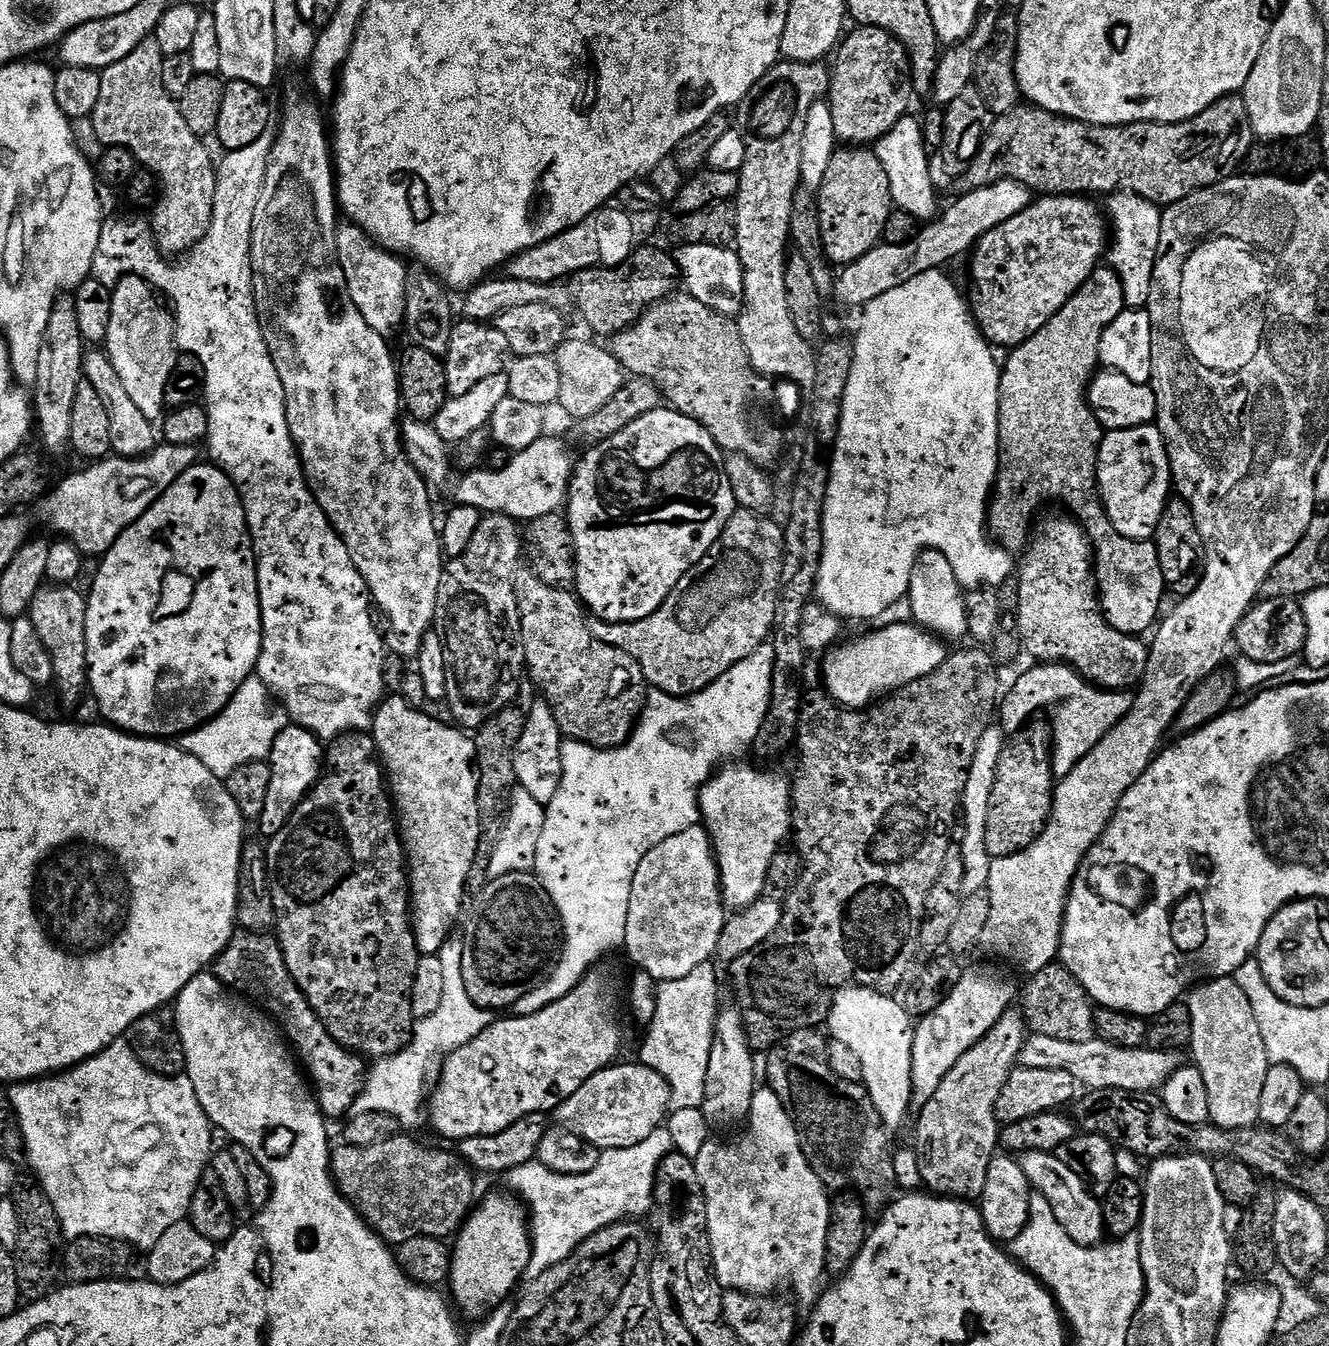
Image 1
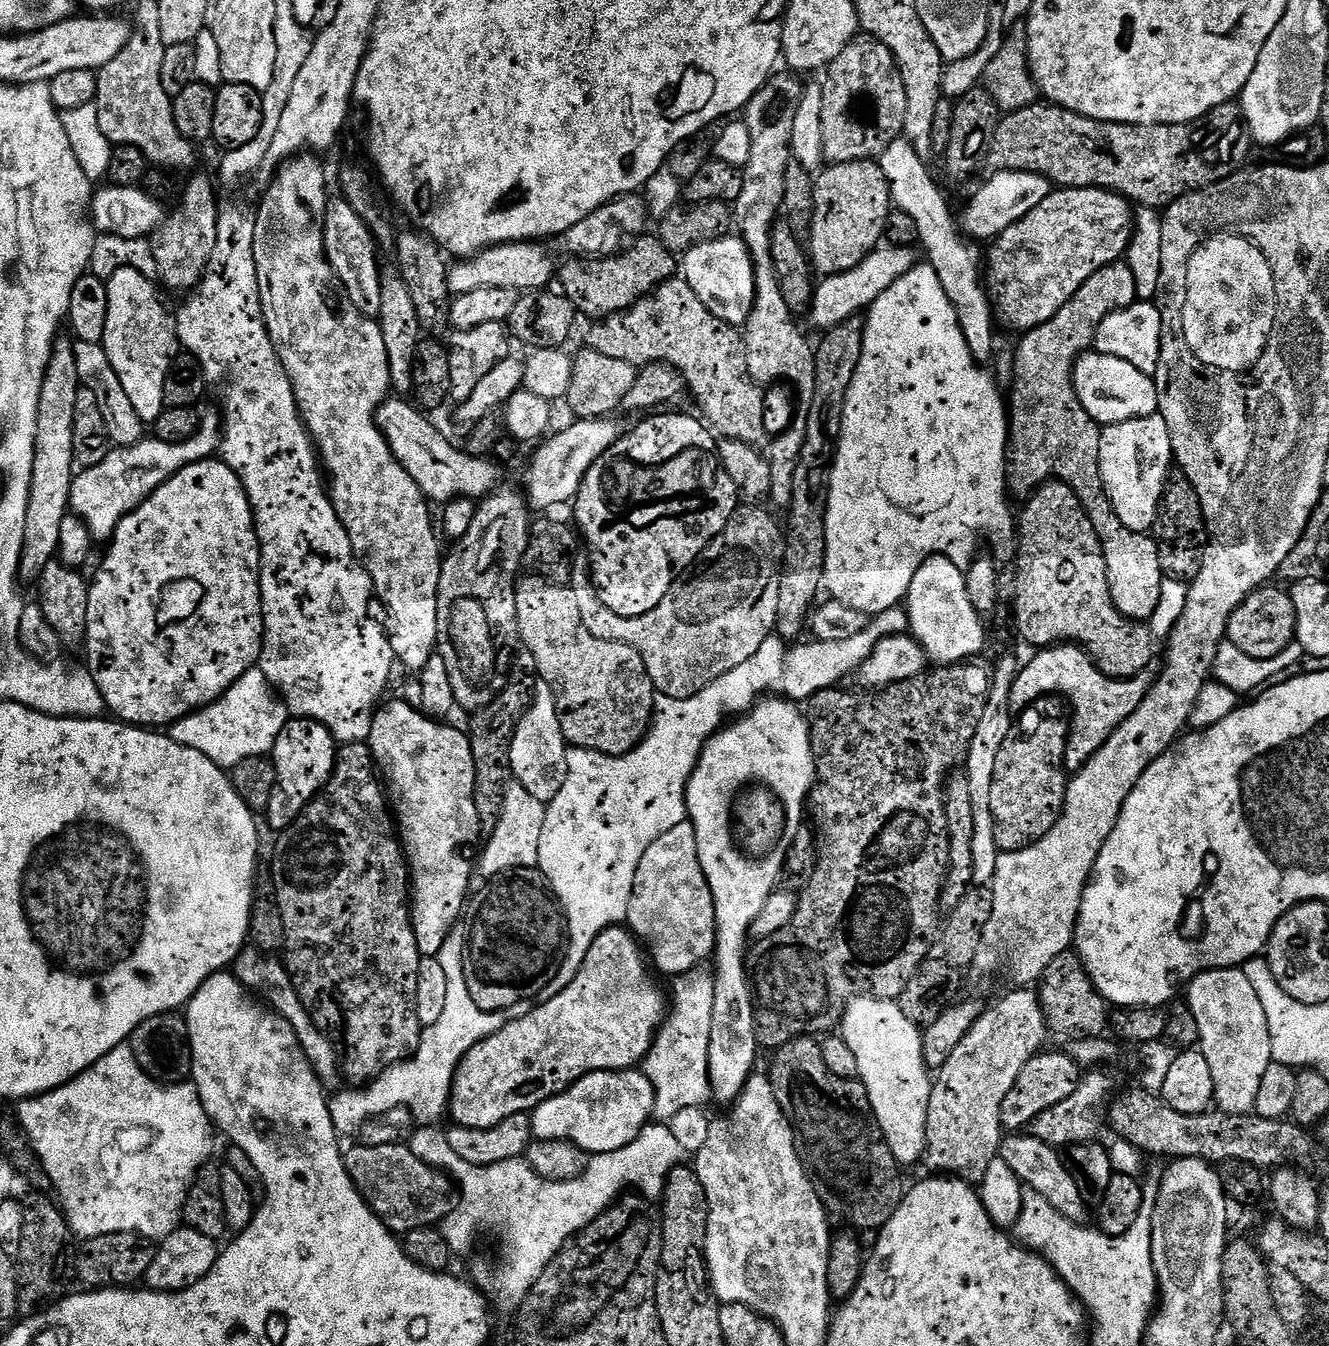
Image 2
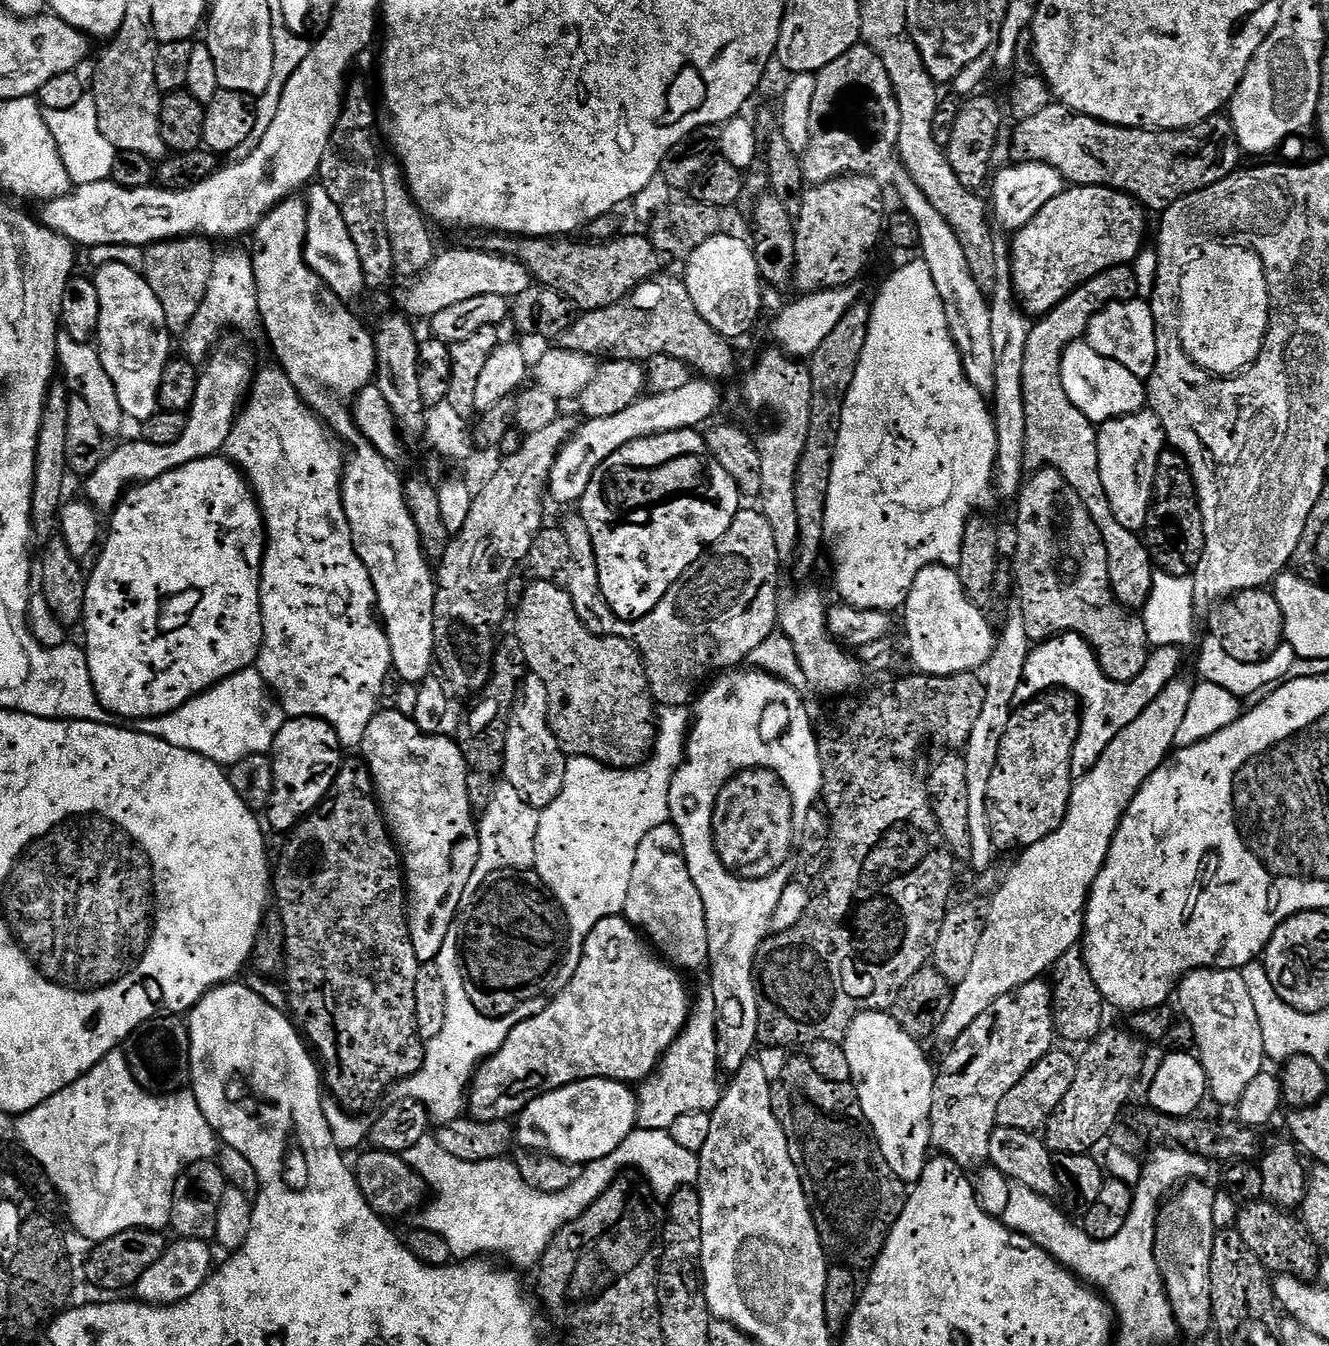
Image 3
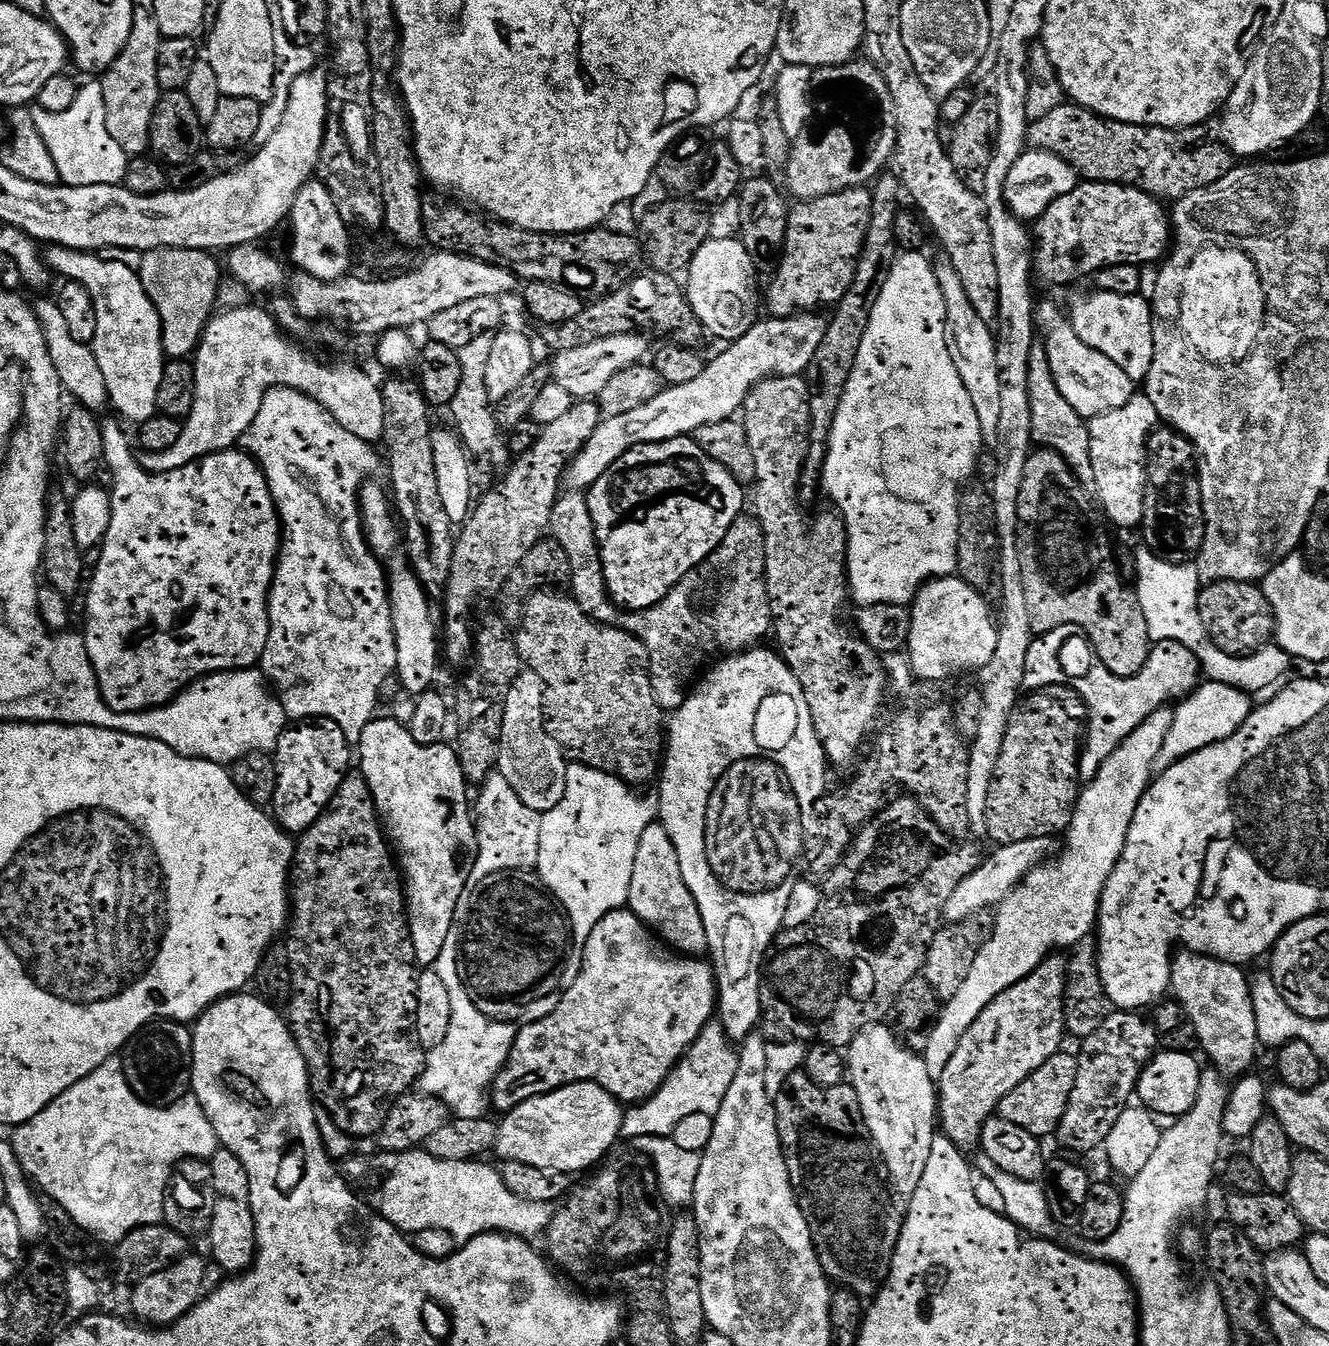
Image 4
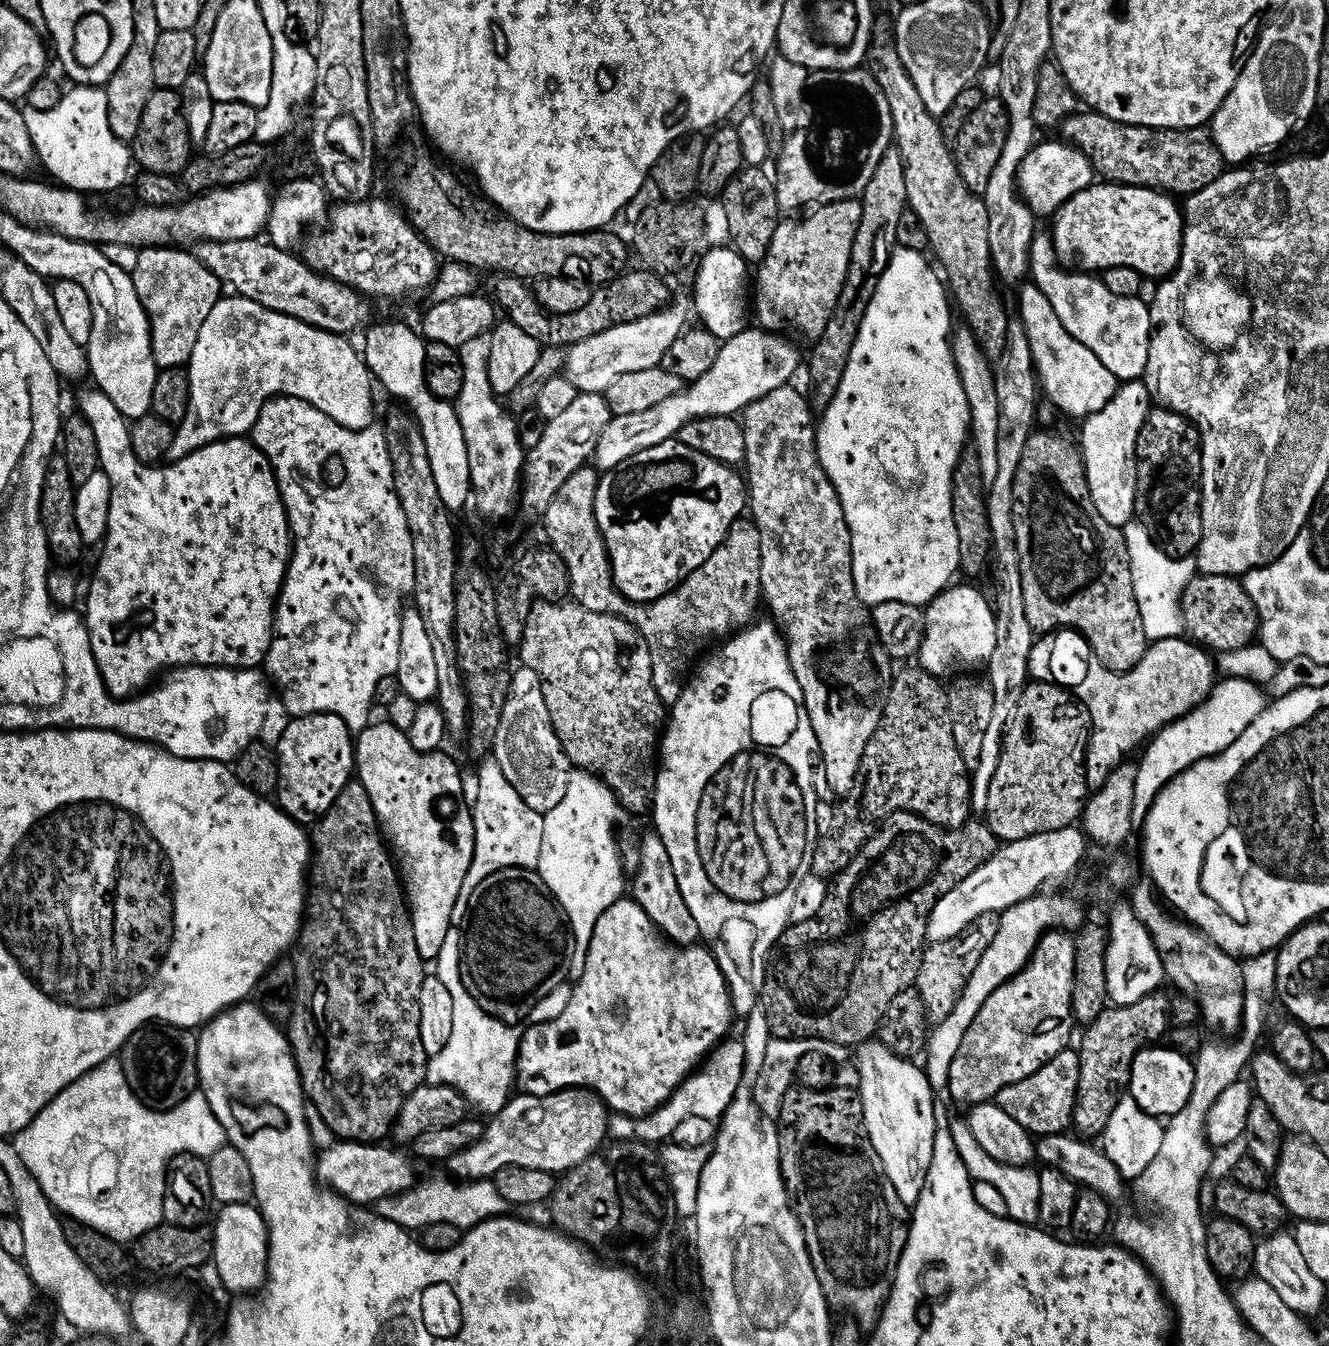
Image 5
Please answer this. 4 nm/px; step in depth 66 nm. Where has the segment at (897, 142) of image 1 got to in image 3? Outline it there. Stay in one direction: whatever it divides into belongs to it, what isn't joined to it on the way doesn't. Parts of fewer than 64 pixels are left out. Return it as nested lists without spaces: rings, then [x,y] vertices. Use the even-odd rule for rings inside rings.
[[[900,170],[896,176],[896,192],[900,195],[903,211],[913,218],[918,228],[918,252],[930,270],[930,278],[934,278],[934,286],[938,286],[938,298],[942,298],[942,306],[946,310],[946,318],[950,326],[952,340],[962,358],[962,370],[974,386],[985,398],[994,394],[994,345],[990,339],[990,300],[974,282],[970,274],[966,254],[950,225],[930,206],[930,200],[922,190],[908,177],[908,173]]]

